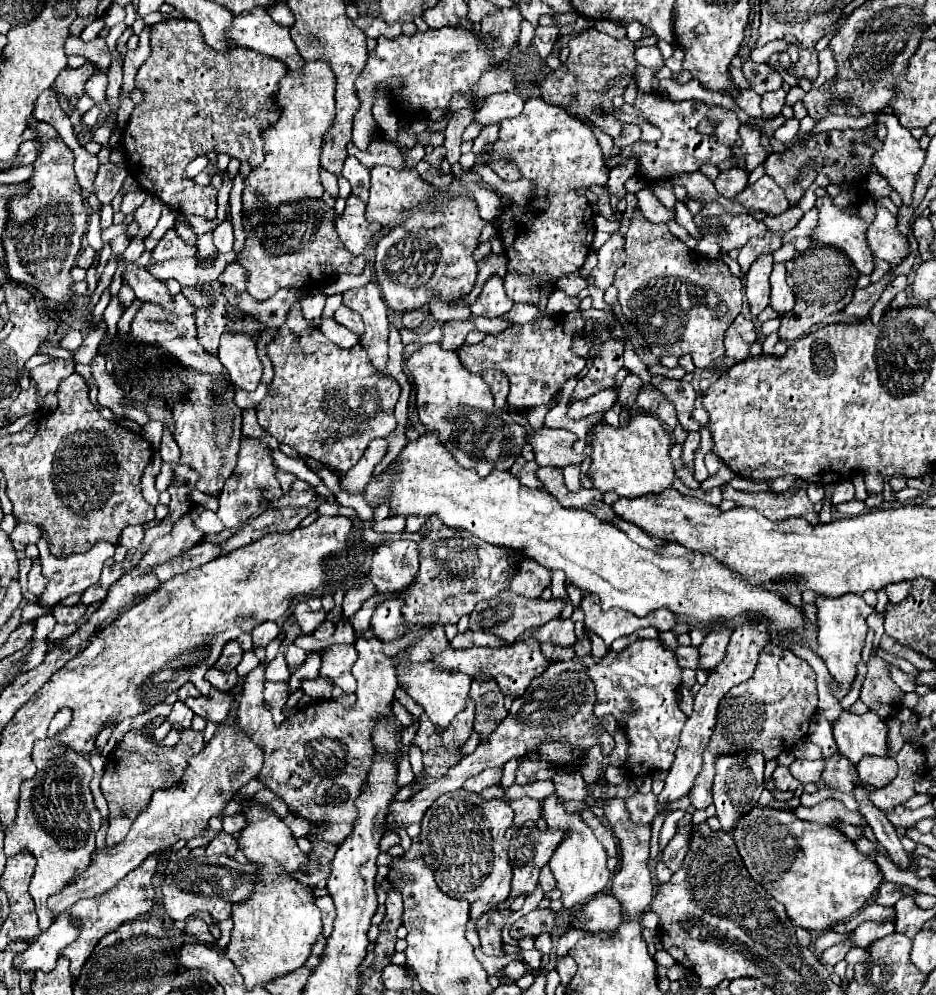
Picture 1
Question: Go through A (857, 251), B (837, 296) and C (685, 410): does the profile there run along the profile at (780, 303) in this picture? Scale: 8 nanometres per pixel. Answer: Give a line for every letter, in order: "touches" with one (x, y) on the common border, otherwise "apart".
A: apart
B: touches (790, 287)
C: apart

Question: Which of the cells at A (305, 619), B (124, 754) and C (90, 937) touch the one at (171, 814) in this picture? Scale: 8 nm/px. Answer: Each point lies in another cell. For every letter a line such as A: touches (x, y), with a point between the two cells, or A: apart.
A: apart
B: touches (151, 795)
C: touches (118, 880)

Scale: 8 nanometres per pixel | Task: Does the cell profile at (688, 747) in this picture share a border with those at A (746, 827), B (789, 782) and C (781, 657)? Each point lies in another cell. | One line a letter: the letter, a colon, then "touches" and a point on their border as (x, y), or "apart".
A: apart
B: apart
C: touches (717, 713)

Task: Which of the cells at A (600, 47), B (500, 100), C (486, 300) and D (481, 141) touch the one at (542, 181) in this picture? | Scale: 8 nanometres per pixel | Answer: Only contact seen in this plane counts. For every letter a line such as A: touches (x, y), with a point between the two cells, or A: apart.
A: touches (561, 106)
B: touches (515, 115)
C: touches (506, 291)
D: touches (494, 142)

